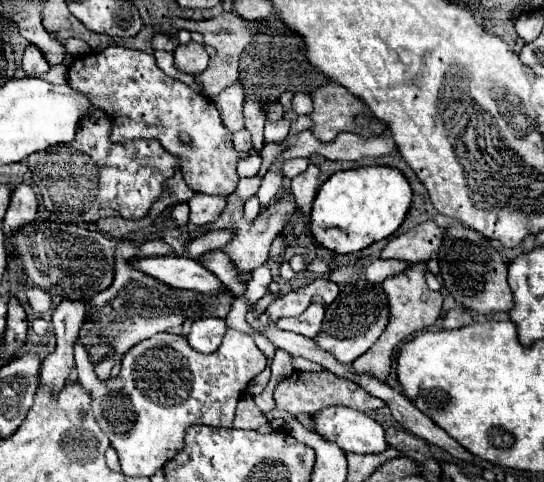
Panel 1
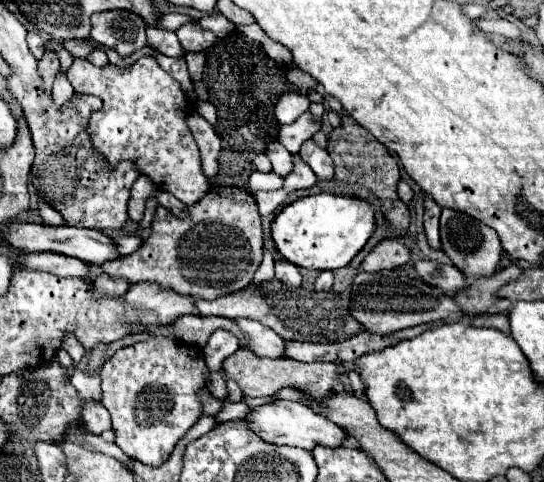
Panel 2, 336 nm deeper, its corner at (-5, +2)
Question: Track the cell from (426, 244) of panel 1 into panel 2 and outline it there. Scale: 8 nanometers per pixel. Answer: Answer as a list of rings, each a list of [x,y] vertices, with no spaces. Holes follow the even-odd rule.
[[[383,240],[379,242],[367,258],[361,262],[361,270],[365,272],[379,272],[379,270],[393,270],[407,264],[411,258],[409,248],[399,240]]]

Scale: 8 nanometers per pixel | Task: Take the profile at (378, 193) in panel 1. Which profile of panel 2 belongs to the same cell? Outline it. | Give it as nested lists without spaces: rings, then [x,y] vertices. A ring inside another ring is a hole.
[[[315,194],[287,204],[271,222],[271,238],[277,252],[291,264],[307,270],[337,270],[365,246],[375,230],[373,208],[359,198]]]

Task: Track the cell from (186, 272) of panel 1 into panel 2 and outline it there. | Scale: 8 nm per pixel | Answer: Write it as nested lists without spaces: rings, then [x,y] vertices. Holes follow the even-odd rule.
[[[11,222],[9,228],[3,232],[3,240],[9,246],[17,246],[17,250],[23,252],[55,252],[65,256],[75,256],[83,262],[101,266],[107,260],[113,260],[119,256],[115,244],[111,238],[103,236],[99,230],[87,230],[87,228],[73,228],[73,226],[47,226],[47,224],[33,224],[33,222]]]

